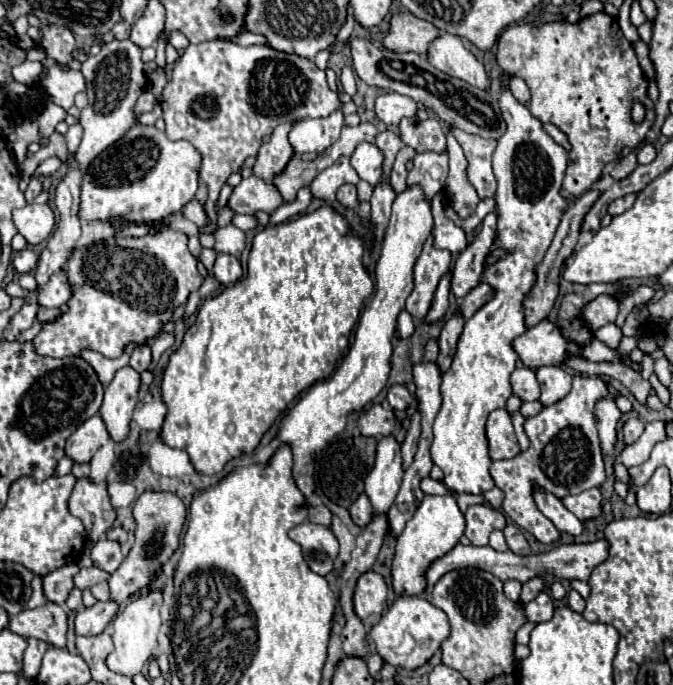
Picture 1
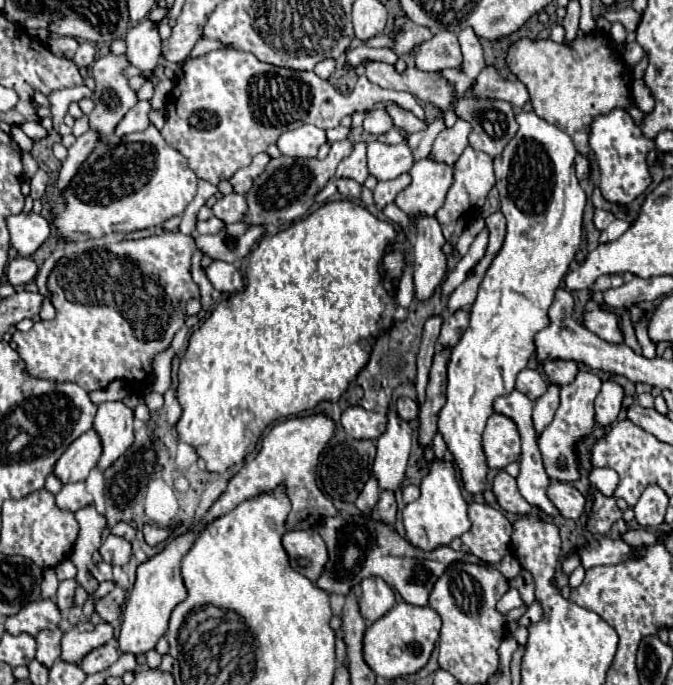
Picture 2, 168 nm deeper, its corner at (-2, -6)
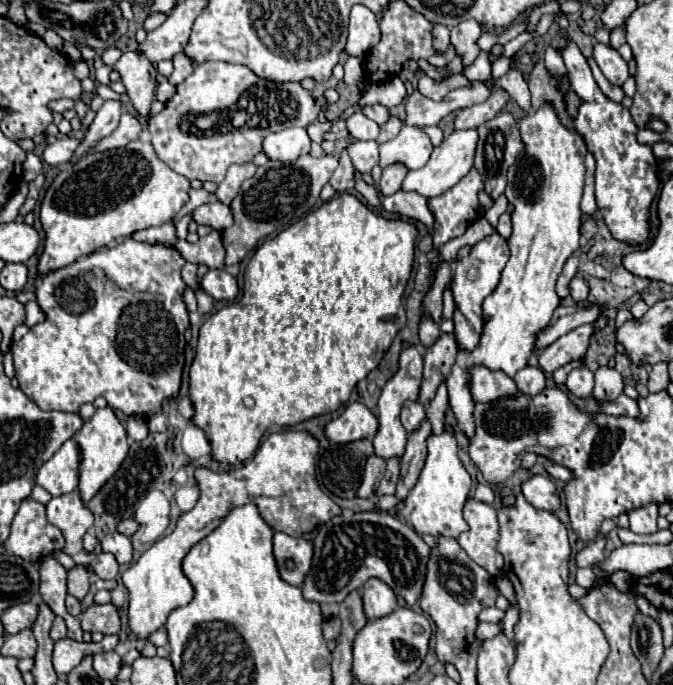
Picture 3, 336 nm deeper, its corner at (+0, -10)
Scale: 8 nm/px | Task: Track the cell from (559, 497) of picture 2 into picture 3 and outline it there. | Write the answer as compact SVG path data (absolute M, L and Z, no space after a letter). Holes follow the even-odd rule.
M532 476L522 484L522 494L526 500L540 510L556 512L560 508L560 496L554 482L546 476Z

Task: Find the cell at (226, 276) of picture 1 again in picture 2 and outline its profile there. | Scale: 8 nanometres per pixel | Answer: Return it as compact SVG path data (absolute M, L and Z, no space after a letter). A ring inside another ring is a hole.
M212 262L206 268L206 276L218 292L232 294L232 292L240 292L244 288L244 282L242 282L238 268L228 262Z

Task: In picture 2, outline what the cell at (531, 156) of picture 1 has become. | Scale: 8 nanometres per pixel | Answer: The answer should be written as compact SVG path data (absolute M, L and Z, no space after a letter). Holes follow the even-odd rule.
M520 112L516 116L516 122L520 126L516 136L508 142L504 152L494 158L496 188L500 192L502 214L508 222L504 246L486 270L478 290L478 298L470 306L468 330L450 352L446 404L440 410L438 418L438 430L442 432L446 446L454 456L454 464L460 470L464 488L472 494L486 490L488 464L482 452L482 432L486 420L494 412L492 404L498 396L506 396L514 390L516 374L526 368L528 358L534 354L534 336L550 324L548 308L554 302L554 290L566 276L566 270L574 260L574 254L582 240L582 212L586 194L576 178L574 158L578 152L572 144L572 138L534 112Z

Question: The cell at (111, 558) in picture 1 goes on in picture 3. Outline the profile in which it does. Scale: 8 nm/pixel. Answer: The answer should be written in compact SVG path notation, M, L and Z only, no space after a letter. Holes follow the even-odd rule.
M112 532L112 534L106 534L100 542L102 546L102 552L110 552L116 556L118 564L128 564L132 562L132 544L130 544L130 538L120 534L120 532Z

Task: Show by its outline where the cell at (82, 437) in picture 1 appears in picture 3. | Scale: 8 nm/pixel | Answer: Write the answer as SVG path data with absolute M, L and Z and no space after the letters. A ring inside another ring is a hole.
M74 440L62 444L62 448L38 470L36 482L52 496L62 496L78 488L80 448Z

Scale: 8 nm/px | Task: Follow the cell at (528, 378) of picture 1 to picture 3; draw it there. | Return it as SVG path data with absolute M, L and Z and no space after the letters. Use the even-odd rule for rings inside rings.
M526 366L522 370L516 372L514 376L514 382L518 386L518 390L524 394L524 396L536 396L544 390L544 384L546 384L546 376L540 368L536 366Z

